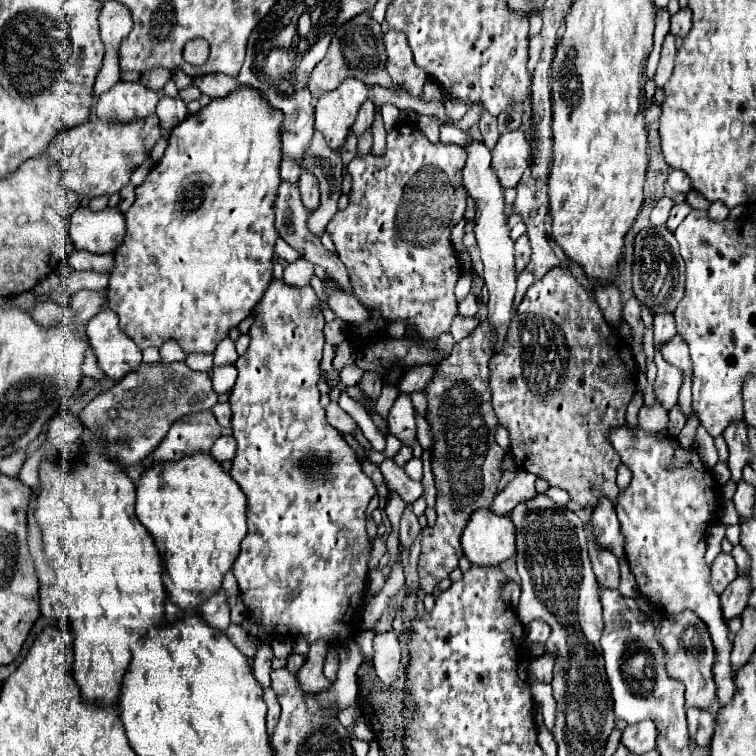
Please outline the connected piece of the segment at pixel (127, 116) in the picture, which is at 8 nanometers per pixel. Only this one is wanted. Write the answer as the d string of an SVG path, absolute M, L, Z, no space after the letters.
M118 81L98 97L96 113L102 119L120 119L120 123L126 125L130 119L152 115L158 99L158 93L146 89L142 83Z

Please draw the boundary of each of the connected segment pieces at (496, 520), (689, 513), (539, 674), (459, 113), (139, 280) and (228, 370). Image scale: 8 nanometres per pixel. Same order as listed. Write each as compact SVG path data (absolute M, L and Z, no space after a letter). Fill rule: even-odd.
M490 509L472 513L464 533L462 549L476 567L498 567L516 551L514 525L508 517L498 517Z
M626 425L610 429L606 437L620 453L622 463L632 471L632 481L628 489L620 493L616 511L626 535L624 549L638 591L664 615L676 615L690 609L708 625L716 647L714 681L718 687L718 707L724 707L734 697L734 671L730 667L732 643L720 611L720 597L710 587L710 567L704 563L706 529L708 523L716 519L720 487L710 469L700 461L698 451L678 445L672 437L658 439L640 429L632 433Z
M544 653L542 657L536 657L536 659L530 661L528 677L530 677L532 681L550 683L550 681L552 681L552 667L554 667L554 659L550 657L550 653Z
M459 99L444 101L446 114L453 120L460 120L468 111L468 106Z
M240 85L226 97L212 99L206 107L202 107L198 113L188 115L172 133L168 139L168 147L164 151L164 157L154 165L154 169L148 173L146 181L136 187L136 201L134 205L124 213L126 215L126 237L124 243L114 251L116 267L110 273L110 285L108 285L108 307L120 317L120 329L140 347L160 347L166 339L176 339L180 347L186 353L212 353L216 345L228 337L228 331L236 327L242 319L246 319L254 307L262 301L264 291L268 289L272 281L272 267L274 267L274 243L280 237L274 227L274 203L278 197L280 187L280 163L282 163L282 125L284 115L276 107L272 107L258 89L250 85Z
M228 363L228 365L216 365L212 367L212 387L216 393L228 393L238 377L238 369Z

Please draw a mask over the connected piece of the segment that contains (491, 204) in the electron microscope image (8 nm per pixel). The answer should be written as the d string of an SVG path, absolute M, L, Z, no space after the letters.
M470 139L468 145L464 145L464 151L468 155L466 165L462 169L462 183L468 189L468 193L476 201L476 241L482 251L484 261L484 283L488 287L488 325L494 335L492 355L498 355L502 351L502 345L506 341L510 315L514 309L514 291L516 291L516 271L514 271L514 243L510 239L510 229L506 225L504 215L504 191L496 179L496 173L490 171L490 151L482 141Z

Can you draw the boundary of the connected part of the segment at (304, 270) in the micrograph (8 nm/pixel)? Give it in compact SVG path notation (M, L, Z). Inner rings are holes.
M300 255L294 263L290 263L284 269L284 283L288 283L288 285L306 287L306 285L310 285L312 277L314 277L314 263L304 259L304 255Z

